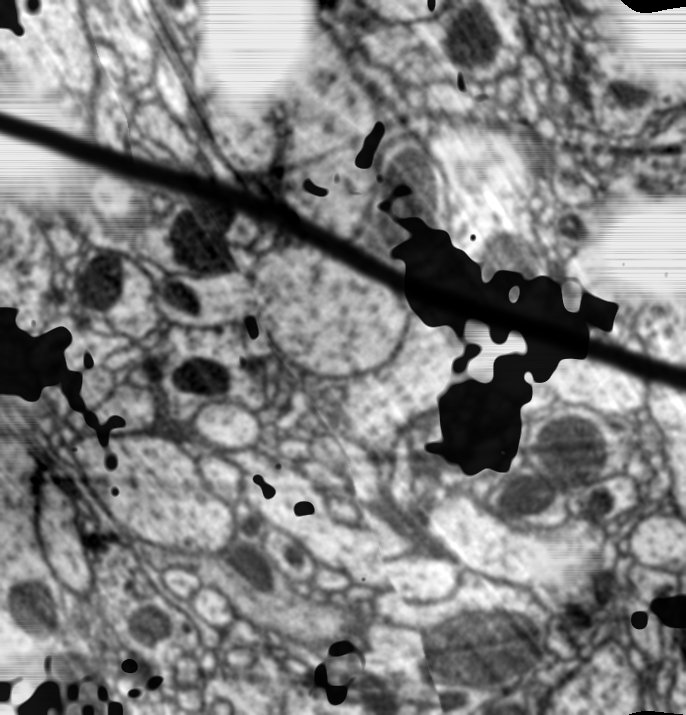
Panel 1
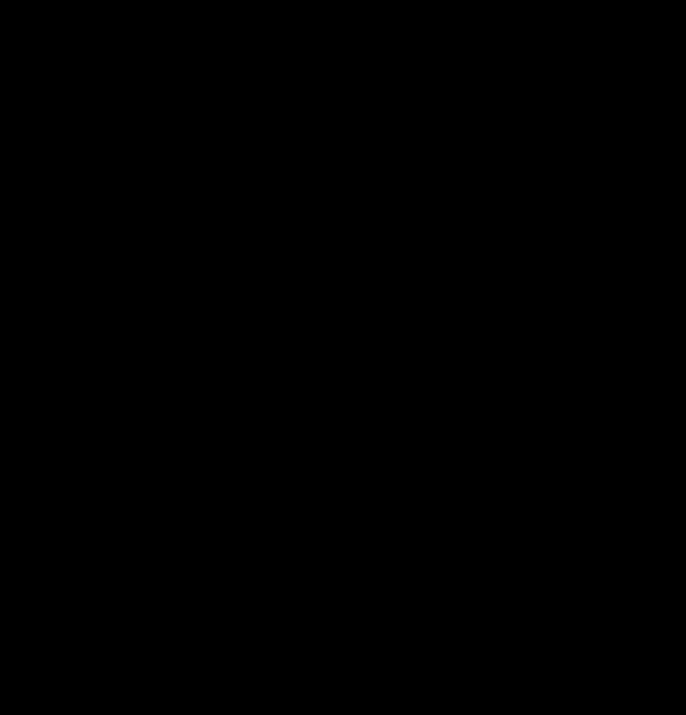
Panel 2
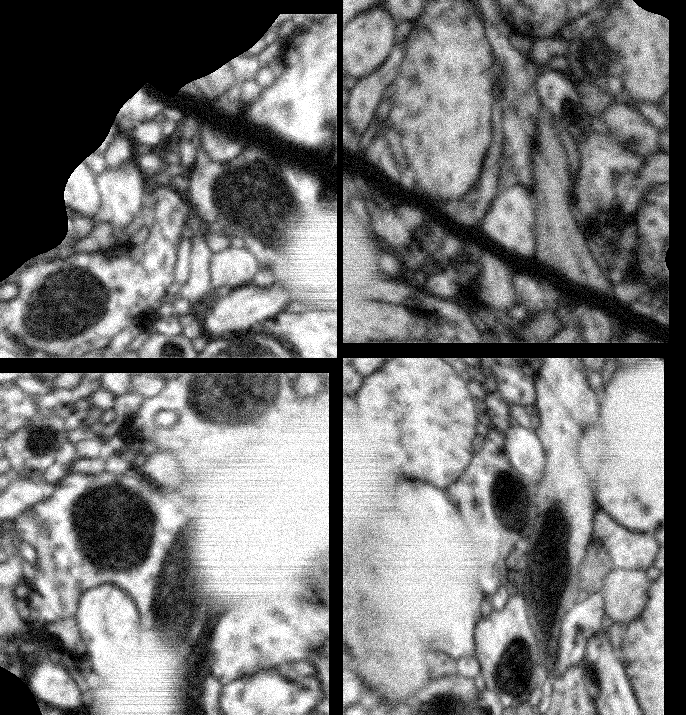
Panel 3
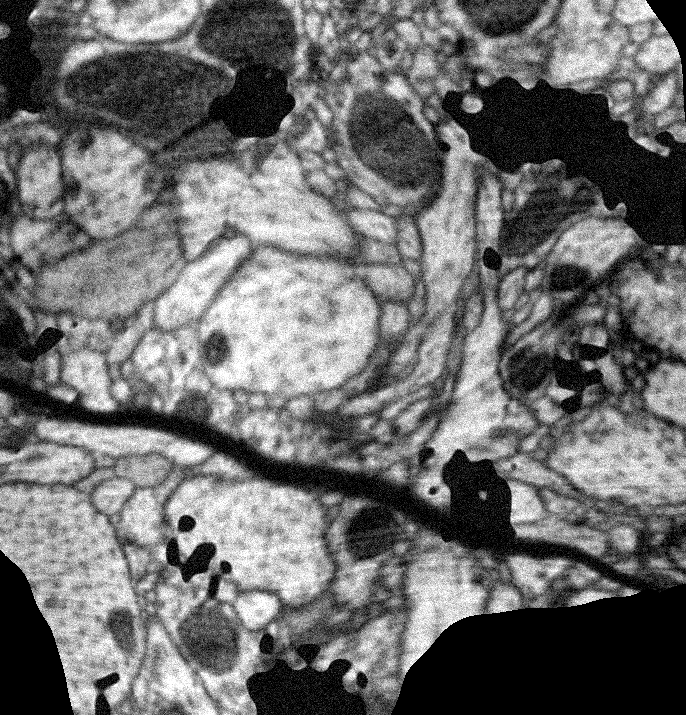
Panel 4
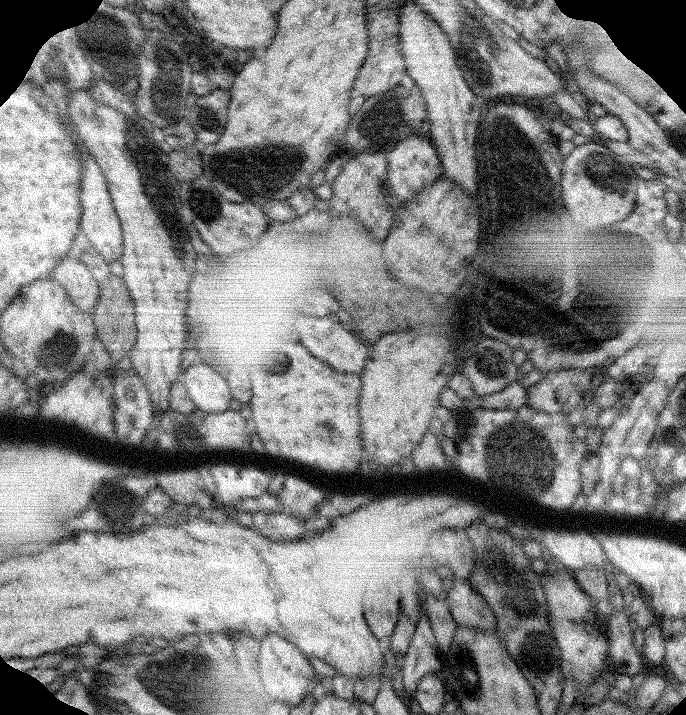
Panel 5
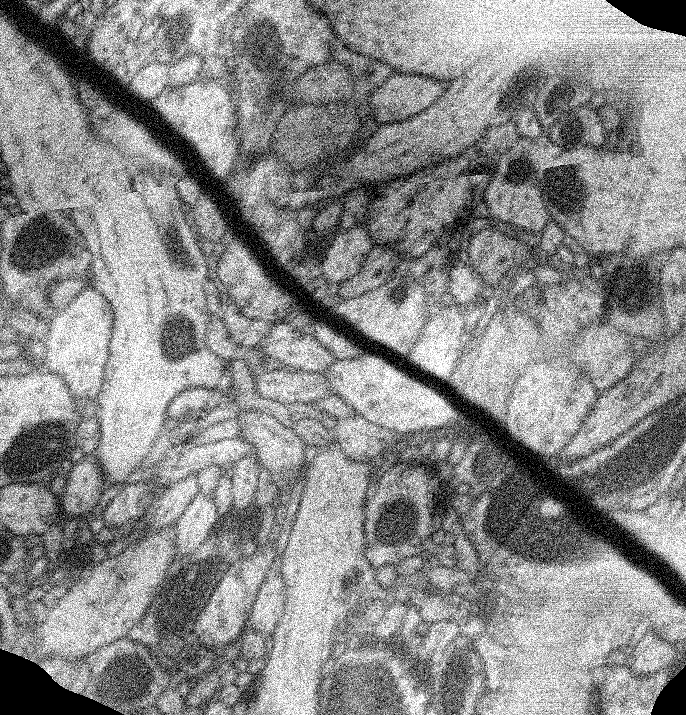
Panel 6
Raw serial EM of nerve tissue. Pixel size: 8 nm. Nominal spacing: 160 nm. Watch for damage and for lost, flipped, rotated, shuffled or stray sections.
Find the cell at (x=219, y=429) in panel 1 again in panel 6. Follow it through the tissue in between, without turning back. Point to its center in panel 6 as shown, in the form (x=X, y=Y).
(x=346, y=252)

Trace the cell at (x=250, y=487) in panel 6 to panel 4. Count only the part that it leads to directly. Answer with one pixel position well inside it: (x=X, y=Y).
(x=508, y=292)

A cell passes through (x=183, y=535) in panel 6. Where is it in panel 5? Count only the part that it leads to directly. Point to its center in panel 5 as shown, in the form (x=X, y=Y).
(x=465, y=608)

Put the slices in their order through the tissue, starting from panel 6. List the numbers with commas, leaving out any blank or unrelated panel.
6, 5, 4, 3, 1

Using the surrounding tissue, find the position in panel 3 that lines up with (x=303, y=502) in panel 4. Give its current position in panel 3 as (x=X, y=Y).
(x=619, y=364)

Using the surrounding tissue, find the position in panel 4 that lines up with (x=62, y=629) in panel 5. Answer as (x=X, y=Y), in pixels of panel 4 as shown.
(x=479, y=600)

